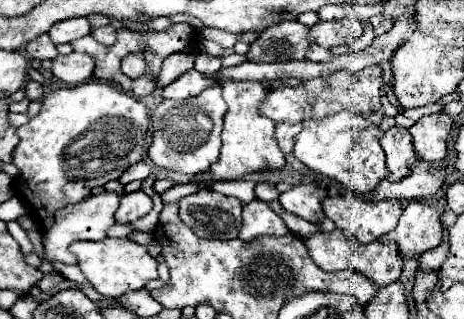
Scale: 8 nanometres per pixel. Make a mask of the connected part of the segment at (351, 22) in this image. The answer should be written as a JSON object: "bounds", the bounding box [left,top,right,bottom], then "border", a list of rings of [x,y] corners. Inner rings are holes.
{"bounds":[310,17,364,49],"border":[[[344,17],[340,21],[320,21],[310,27],[312,41],[324,49],[332,49],[336,45],[348,45],[362,35],[364,27],[358,19]]]}

